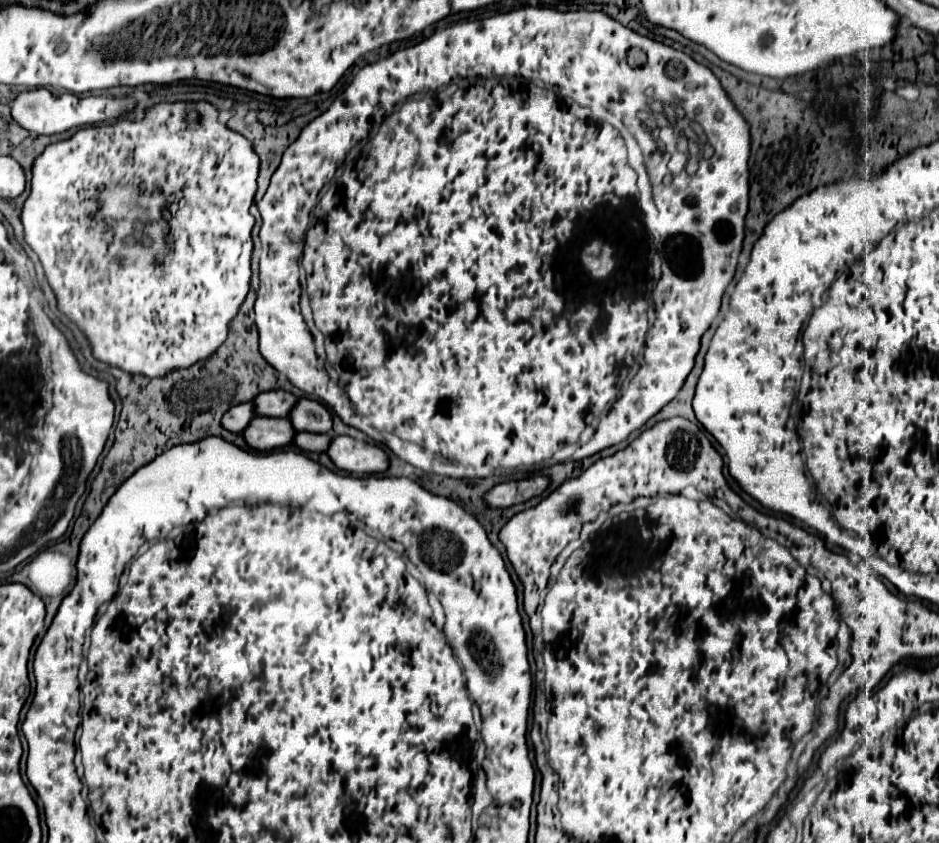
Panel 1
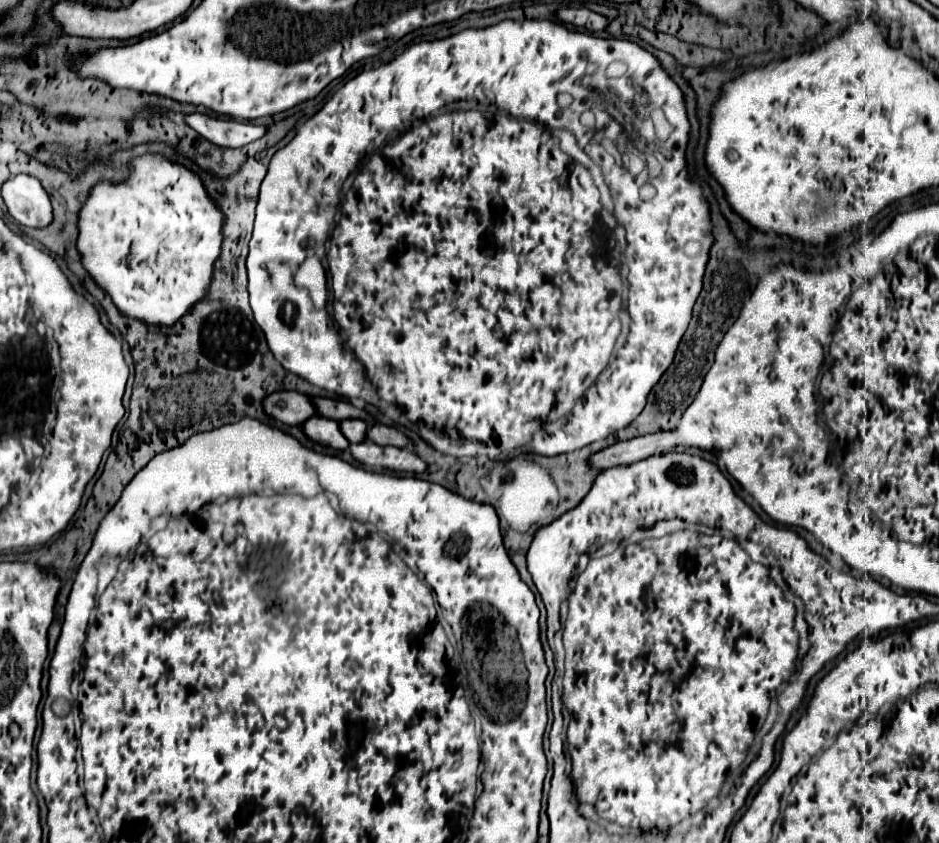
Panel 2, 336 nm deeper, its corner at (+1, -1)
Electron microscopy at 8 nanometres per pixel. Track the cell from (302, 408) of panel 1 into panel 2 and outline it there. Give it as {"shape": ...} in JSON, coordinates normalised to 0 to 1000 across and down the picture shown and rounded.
{"shape":[[[365,497],[361,499],[361,509],[370,518],[372,526],[382,526],[389,521],[391,502],[387,497]]]}

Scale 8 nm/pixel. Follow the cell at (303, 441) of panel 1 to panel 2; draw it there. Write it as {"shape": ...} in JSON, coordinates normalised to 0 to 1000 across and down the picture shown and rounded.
{"shape":[[[395,504],[393,511],[391,511],[391,523],[397,523],[401,528],[419,528],[419,530],[433,530],[436,523],[429,514],[425,514],[423,509],[419,507],[412,507],[412,504]]]}

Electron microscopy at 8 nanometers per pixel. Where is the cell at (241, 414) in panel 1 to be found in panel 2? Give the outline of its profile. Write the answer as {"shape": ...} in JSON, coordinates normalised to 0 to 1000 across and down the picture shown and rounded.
{"shape":[[[295,464],[291,469],[284,469],[280,473],[280,485],[286,495],[304,504],[321,504],[323,499],[335,492],[329,471],[316,464]]]}

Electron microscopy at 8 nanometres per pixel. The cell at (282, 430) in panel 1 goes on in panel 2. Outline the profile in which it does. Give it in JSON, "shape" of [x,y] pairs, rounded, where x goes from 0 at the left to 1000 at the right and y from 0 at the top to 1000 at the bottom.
{"shape":[[[335,492],[335,495],[329,495],[321,504],[321,509],[331,523],[338,523],[342,528],[348,528],[348,530],[355,530],[355,533],[370,533],[372,530],[372,523],[363,516],[359,499]]]}

